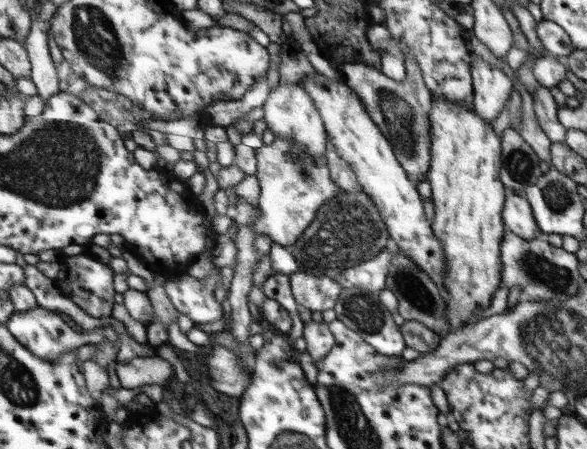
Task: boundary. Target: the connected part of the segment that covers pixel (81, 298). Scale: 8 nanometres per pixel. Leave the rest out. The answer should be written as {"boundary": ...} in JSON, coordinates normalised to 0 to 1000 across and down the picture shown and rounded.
{"boundary":[[[148,559],[111,572],[106,595],[123,626],[119,661],[160,706],[189,704],[198,657],[193,599]]]}

